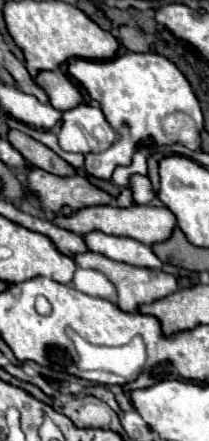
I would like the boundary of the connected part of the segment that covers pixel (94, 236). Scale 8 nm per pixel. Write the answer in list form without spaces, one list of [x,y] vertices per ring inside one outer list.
[[[93,230],[83,236],[89,250],[99,252],[111,260],[125,262],[131,266],[145,266],[145,268],[161,268],[161,260],[153,254],[151,246],[141,244],[133,238],[109,236],[99,230]]]

